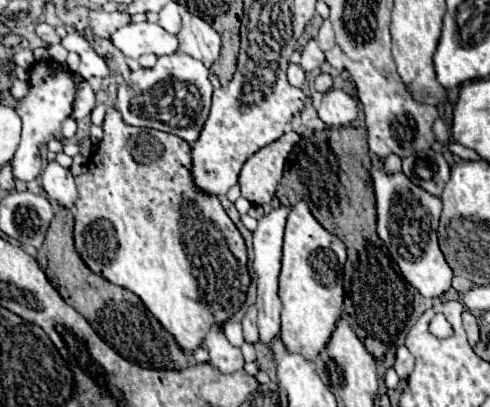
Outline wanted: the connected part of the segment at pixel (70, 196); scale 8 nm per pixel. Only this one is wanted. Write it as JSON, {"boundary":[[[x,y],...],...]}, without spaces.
{"boundary":[[[50,161],[42,173],[42,185],[50,199],[58,201],[62,207],[72,209],[76,201],[76,185],[74,177],[68,169],[60,167],[56,161]]]}

